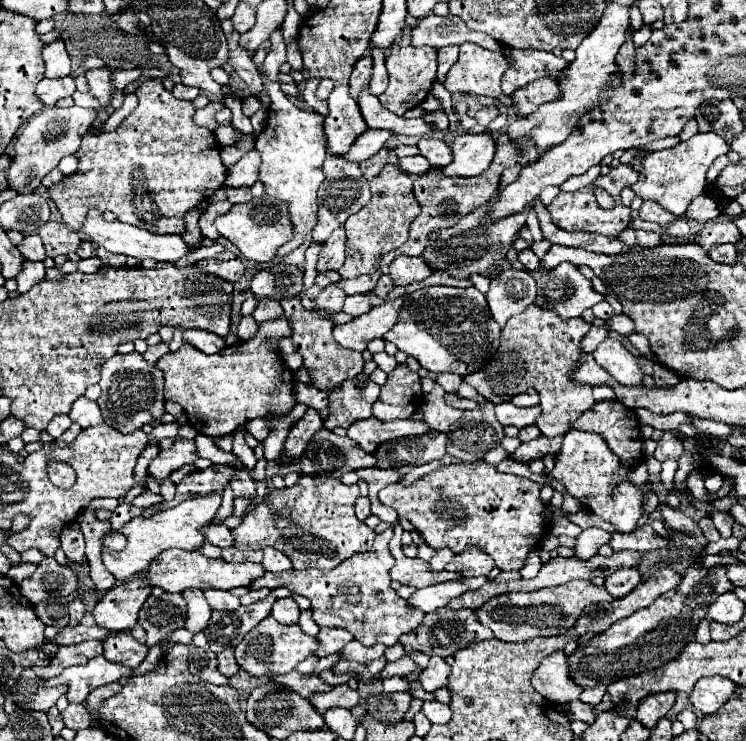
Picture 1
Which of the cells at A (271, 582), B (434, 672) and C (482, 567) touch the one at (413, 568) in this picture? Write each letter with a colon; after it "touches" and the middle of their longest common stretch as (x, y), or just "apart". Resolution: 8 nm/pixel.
A: touches (391, 554)
B: apart
C: touches (454, 572)

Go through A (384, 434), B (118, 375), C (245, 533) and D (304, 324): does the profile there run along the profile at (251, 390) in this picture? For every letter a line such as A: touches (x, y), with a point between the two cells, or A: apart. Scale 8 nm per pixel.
A: apart
B: touches (164, 380)
C: apart
D: touches (289, 326)

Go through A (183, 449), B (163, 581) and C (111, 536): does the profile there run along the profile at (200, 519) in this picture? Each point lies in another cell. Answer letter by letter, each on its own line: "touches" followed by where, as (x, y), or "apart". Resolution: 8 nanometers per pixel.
A: apart
B: touches (167, 550)
C: touches (125, 544)

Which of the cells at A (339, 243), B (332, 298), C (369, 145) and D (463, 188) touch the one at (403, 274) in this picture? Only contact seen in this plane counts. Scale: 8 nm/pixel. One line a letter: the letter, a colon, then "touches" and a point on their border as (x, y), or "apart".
A: apart
B: apart
C: apart
D: touches (399, 256)

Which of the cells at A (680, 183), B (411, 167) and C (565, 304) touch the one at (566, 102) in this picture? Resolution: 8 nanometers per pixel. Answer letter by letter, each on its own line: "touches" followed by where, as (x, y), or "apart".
A: apart
B: apart
C: apart

